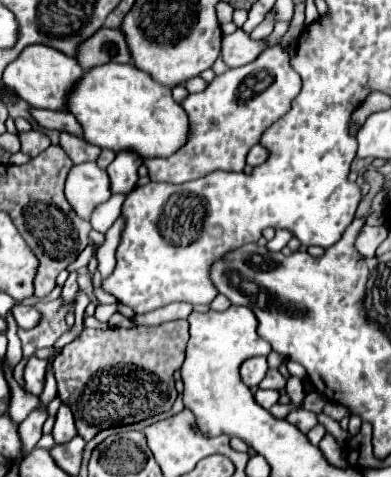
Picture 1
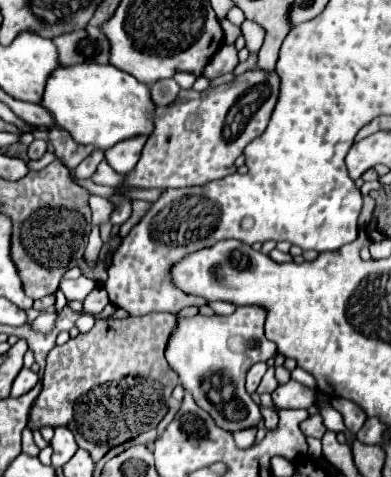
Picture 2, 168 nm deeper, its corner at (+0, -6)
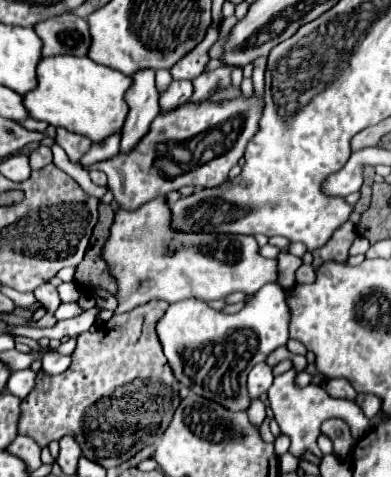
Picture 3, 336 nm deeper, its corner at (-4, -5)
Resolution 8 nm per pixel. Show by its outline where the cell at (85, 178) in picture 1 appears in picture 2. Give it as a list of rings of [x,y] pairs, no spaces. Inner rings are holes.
[[[94,150],[92,156],[84,158],[84,160],[78,164],[78,168],[74,170],[76,176],[78,176],[78,178],[90,178],[90,176],[94,174],[96,166],[98,166],[102,160],[104,160],[104,152],[102,152],[102,150]]]

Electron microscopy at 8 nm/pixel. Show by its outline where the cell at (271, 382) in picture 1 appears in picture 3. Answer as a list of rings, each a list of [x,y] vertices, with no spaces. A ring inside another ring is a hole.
[[[290,369],[290,371],[286,371],[286,373],[278,375],[278,377],[274,377],[272,387],[268,389],[270,407],[272,407],[272,411],[274,411],[274,417],[276,417],[278,425],[280,425],[280,429],[282,429],[286,435],[290,435],[290,439],[292,439],[290,453],[292,453],[294,457],[300,459],[300,455],[302,455],[304,451],[312,451],[316,457],[322,457],[322,453],[320,453],[320,449],[318,449],[318,445],[316,445],[316,439],[318,439],[318,435],[320,435],[320,425],[322,425],[326,419],[338,417],[338,419],[346,421],[348,427],[350,427],[350,431],[352,431],[352,437],[354,437],[354,439],[360,439],[360,437],[368,431],[370,421],[364,417],[362,409],[360,409],[354,401],[350,401],[350,399],[332,399],[322,387],[316,387],[316,385],[308,385],[308,387],[304,387],[304,389],[298,389],[298,387],[294,385],[294,375],[296,375],[294,369]]]

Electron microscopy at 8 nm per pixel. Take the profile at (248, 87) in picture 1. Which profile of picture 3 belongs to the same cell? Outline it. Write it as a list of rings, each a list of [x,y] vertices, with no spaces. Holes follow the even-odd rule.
[[[236,97],[222,103],[210,99],[184,103],[162,111],[150,125],[150,133],[130,153],[120,153],[104,163],[92,165],[108,175],[108,189],[118,209],[134,211],[144,203],[164,197],[184,185],[198,189],[218,187],[226,181],[228,171],[240,161],[248,141],[256,135],[264,111],[264,97]]]

